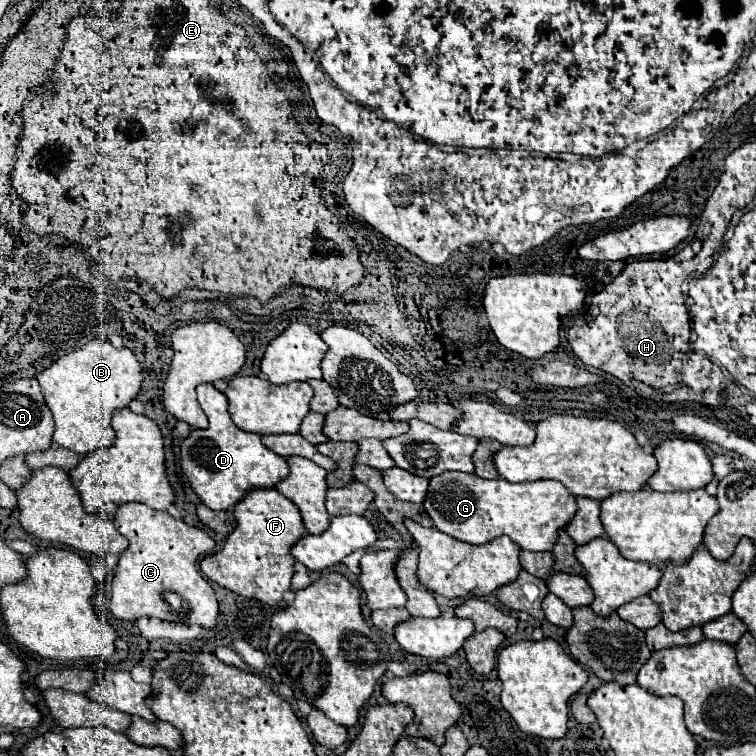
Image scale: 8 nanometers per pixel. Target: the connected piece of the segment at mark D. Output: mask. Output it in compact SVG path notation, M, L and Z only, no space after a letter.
M214 385L198 387L198 403L202 405L210 427L194 429L190 437L182 443L182 469L196 491L196 495L214 511L234 511L234 505L246 497L252 489L272 489L276 483L288 477L288 461L280 455L274 455L268 447L262 445L258 435L240 431L228 413L228 399L224 393L214 389Z

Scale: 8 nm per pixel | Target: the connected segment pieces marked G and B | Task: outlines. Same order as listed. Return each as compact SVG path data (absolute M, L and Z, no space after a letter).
M448 471L434 479L430 479L430 491L424 501L426 513L434 521L434 527L442 533L470 543L470 545L484 545L494 541L500 535L508 535L514 543L518 543L522 549L528 551L552 551L558 541L558 531L564 529L572 517L576 515L576 497L562 487L558 481L532 481L532 483L510 483L506 479L482 479L478 475Z
M90 341L70 355L60 357L38 375L46 405L54 415L54 445L78 455L114 445L111 419L114 411L128 407L142 389L142 367L130 349L116 349L110 341Z

